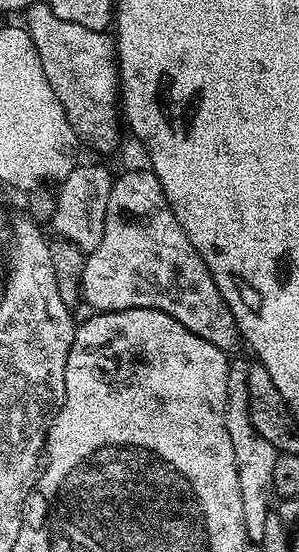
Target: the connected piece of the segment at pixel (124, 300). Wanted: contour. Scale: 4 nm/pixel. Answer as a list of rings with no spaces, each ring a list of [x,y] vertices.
[[[143,168],[123,172],[120,176],[118,173],[112,179],[101,246],[86,253],[85,270],[81,274],[82,303],[87,303],[95,312],[120,312],[130,308],[161,310],[197,334],[197,338],[205,338],[205,342],[213,342],[222,352],[230,353],[231,348],[241,344],[233,310],[229,310],[225,298],[221,298],[221,290],[217,290],[201,254],[197,254],[193,242],[189,242],[185,230],[181,230],[181,222],[177,222],[157,174]]]

